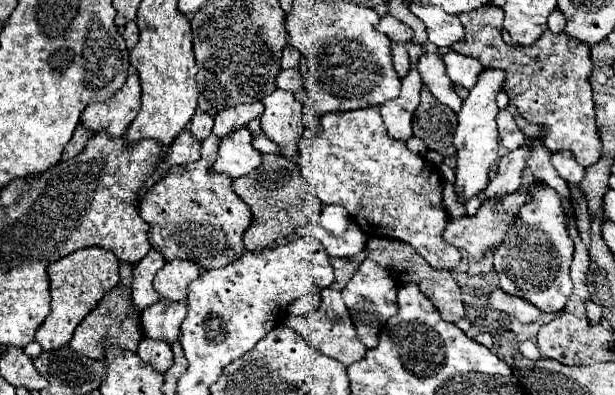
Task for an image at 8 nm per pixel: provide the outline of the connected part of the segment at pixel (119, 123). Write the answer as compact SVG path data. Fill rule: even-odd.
M131 72L123 88L107 100L107 104L89 104L81 114L81 126L89 132L105 132L107 136L123 136L127 126L139 114L141 84L137 72Z

